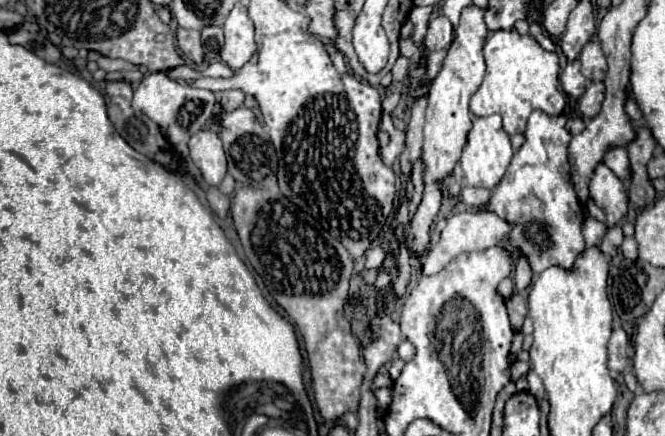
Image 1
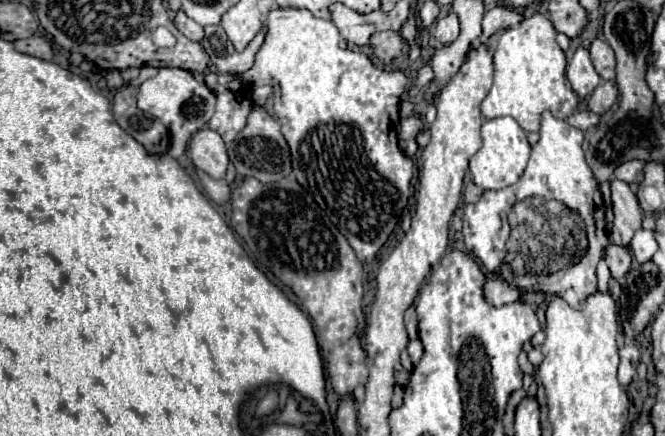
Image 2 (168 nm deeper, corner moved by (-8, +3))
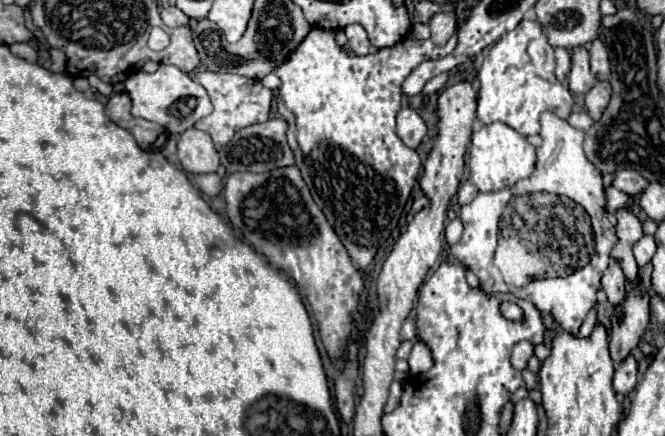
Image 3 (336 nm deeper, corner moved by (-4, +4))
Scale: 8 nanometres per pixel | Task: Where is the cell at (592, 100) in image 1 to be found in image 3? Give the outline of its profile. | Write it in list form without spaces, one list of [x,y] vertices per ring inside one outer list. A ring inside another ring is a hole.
[[[598,82],[598,84],[586,94],[586,108],[588,108],[592,120],[600,120],[602,112],[606,110],[606,106],[608,106],[608,102],[610,102],[610,94],[612,94],[610,82]]]

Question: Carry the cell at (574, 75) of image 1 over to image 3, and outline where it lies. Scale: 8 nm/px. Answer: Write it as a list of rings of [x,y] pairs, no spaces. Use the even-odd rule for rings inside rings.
[[[584,46],[574,48],[572,52],[572,70],[568,76],[568,86],[574,94],[586,94],[594,86],[596,78],[588,66],[588,50]]]

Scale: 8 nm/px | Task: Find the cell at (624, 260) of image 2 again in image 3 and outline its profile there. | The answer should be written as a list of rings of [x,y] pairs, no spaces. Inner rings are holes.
[[[616,260],[610,262],[604,278],[602,278],[602,288],[608,296],[608,302],[618,306],[622,300],[624,300],[624,294],[626,294],[626,278],[622,274],[622,268],[618,266]]]

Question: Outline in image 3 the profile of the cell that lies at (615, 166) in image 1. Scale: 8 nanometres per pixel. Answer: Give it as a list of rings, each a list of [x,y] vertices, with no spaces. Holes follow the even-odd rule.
[[[618,170],[614,178],[614,188],[626,192],[628,196],[638,196],[648,182],[636,170]]]

